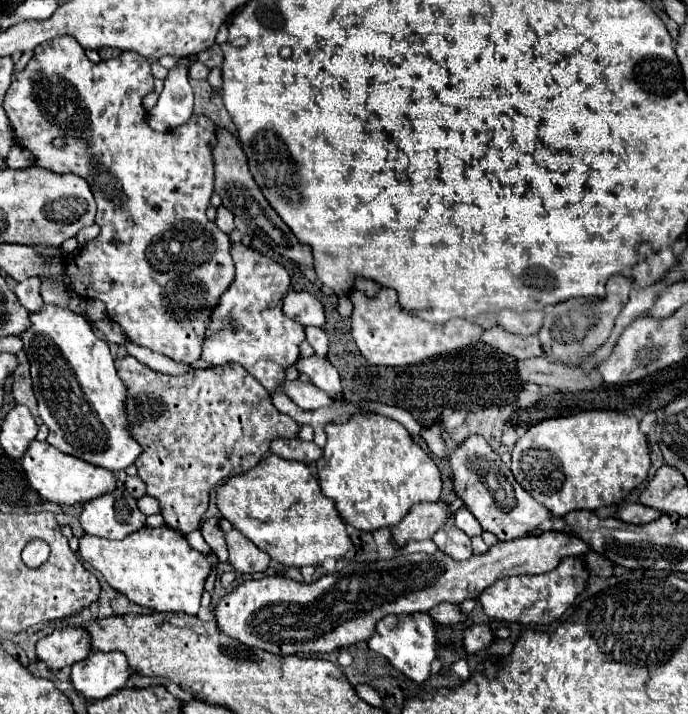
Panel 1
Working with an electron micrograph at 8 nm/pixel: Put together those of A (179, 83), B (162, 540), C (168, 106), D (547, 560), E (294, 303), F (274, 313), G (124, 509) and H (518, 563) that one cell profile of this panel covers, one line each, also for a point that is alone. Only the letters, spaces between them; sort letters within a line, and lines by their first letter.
A C
B
D H
E
F
G

